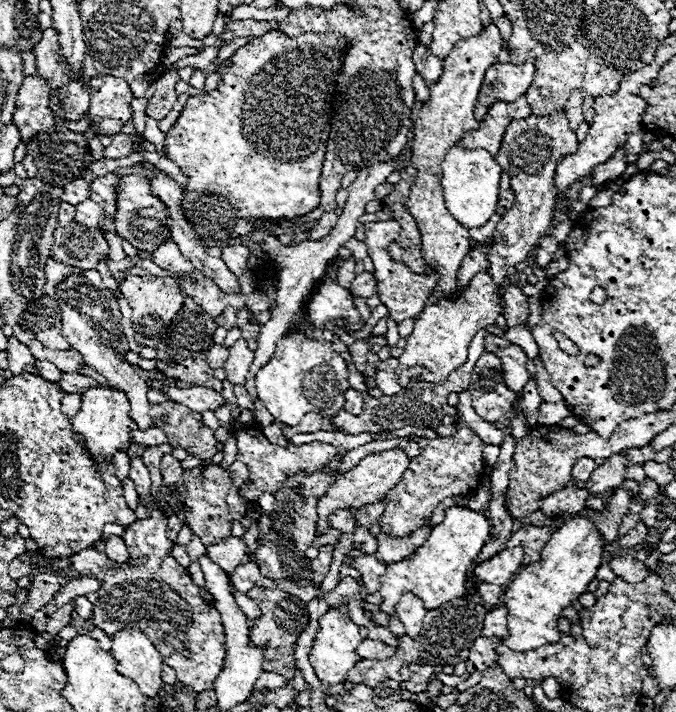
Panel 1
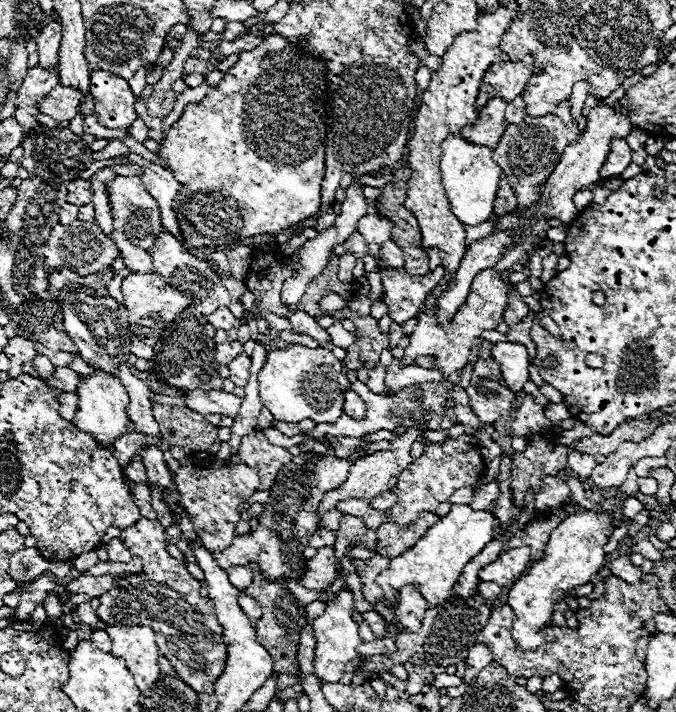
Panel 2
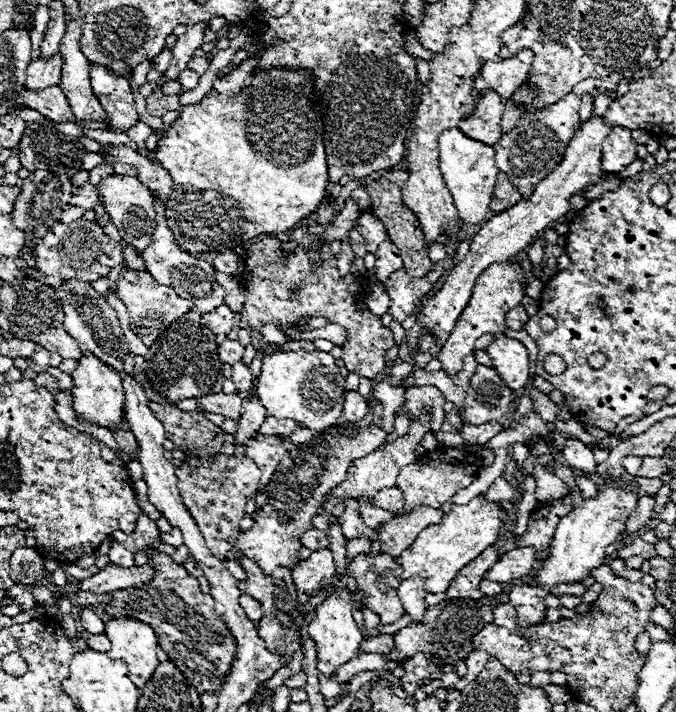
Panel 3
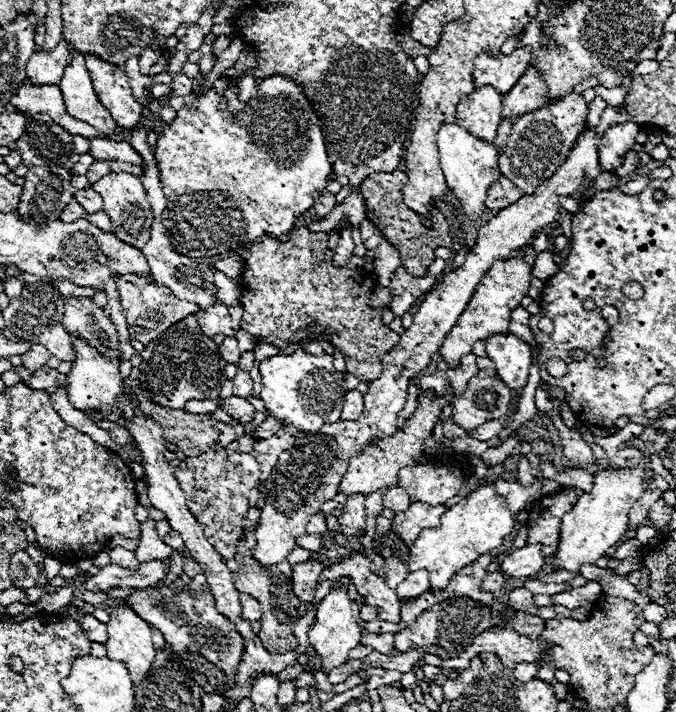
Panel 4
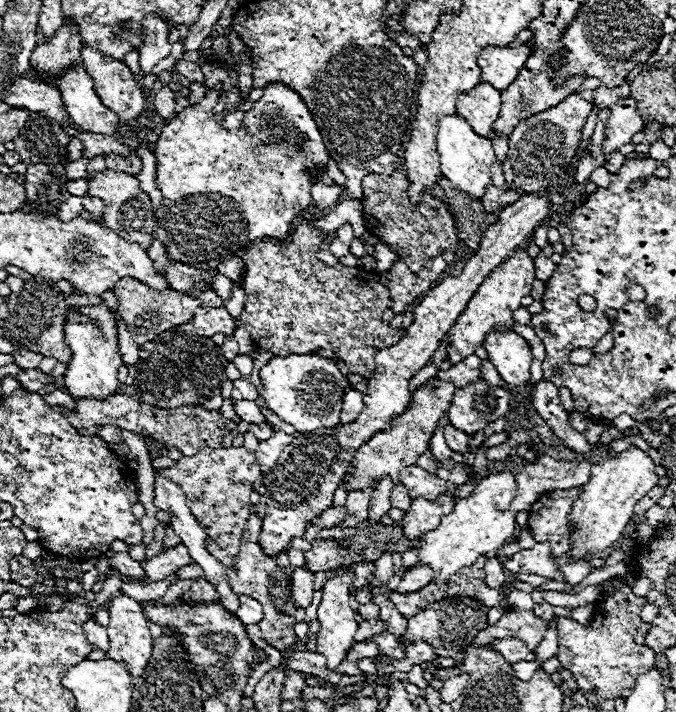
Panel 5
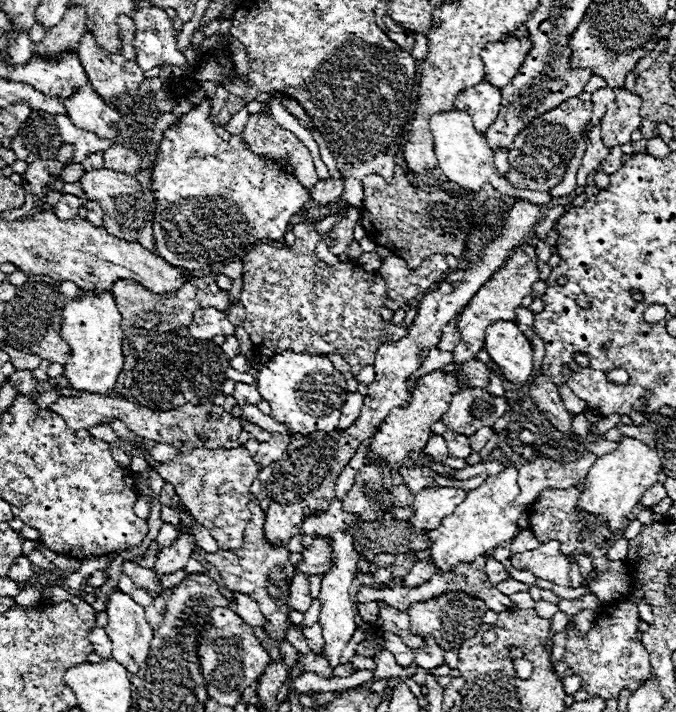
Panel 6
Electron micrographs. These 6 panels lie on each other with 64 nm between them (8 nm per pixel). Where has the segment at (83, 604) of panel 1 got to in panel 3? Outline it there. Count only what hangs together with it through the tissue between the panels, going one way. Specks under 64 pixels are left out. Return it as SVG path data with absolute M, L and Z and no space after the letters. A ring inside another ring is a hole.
M84 606L80 610L80 626L84 630L88 630L90 634L102 634L104 632L104 622L88 606Z

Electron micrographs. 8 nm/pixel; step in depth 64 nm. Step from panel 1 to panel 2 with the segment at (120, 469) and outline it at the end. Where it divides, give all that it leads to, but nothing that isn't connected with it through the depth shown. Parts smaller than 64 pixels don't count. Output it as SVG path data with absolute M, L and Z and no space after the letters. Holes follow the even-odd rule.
M130 432L130 434L126 434L126 436L122 436L122 438L118 438L116 442L114 442L114 456L116 456L116 460L120 460L120 464L122 464L122 468L126 468L126 464L132 460L132 456L142 448L142 446L146 446L146 444L160 444L162 442L162 438L160 436L144 436L144 434L138 434L138 432Z

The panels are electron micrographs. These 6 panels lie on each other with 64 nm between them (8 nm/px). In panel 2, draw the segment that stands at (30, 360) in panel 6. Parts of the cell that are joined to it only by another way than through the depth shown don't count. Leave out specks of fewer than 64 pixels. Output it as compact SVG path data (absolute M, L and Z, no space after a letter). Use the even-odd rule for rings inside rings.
M36 356L36 358L32 360L32 366L34 366L34 370L38 372L40 378L52 376L52 372L54 372L54 366L52 366L52 362L50 362L46 356Z

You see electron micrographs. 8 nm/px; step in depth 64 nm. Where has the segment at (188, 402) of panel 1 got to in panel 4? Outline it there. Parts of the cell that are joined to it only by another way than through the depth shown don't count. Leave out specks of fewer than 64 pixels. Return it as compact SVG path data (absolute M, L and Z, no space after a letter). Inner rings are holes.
M230 396L230 398L218 398L218 406L224 408L234 420L238 422L248 422L254 416L254 406L238 396Z

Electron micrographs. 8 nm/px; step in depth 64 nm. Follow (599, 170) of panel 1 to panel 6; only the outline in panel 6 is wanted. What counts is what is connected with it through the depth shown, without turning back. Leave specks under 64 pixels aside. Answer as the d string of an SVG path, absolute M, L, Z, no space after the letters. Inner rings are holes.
M616 88L614 94L616 94L616 100L614 100L616 108L608 108L604 118L602 118L602 140L604 140L606 148L614 148L614 146L622 146L622 144L630 142L632 132L638 130L640 122L642 122L642 118L638 116L638 112L640 112L640 96L636 96L632 92L626 92L624 88Z

